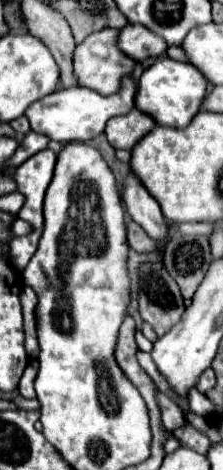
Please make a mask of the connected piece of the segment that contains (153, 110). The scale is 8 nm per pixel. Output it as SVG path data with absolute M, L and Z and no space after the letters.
M159 57L149 69L143 71L139 79L139 91L135 95L135 105L143 113L153 115L159 125L167 127L187 127L193 115L201 109L207 93L207 79L191 63L175 61L171 57Z

